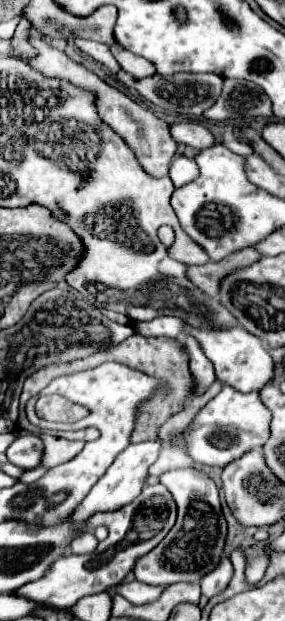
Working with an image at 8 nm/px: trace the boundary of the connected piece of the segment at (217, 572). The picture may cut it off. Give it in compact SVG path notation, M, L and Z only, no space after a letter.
M223 556L221 564L211 574L201 578L201 592L203 592L203 596L213 598L215 594L221 594L227 588L231 576L233 576L233 566L231 566L229 558Z

